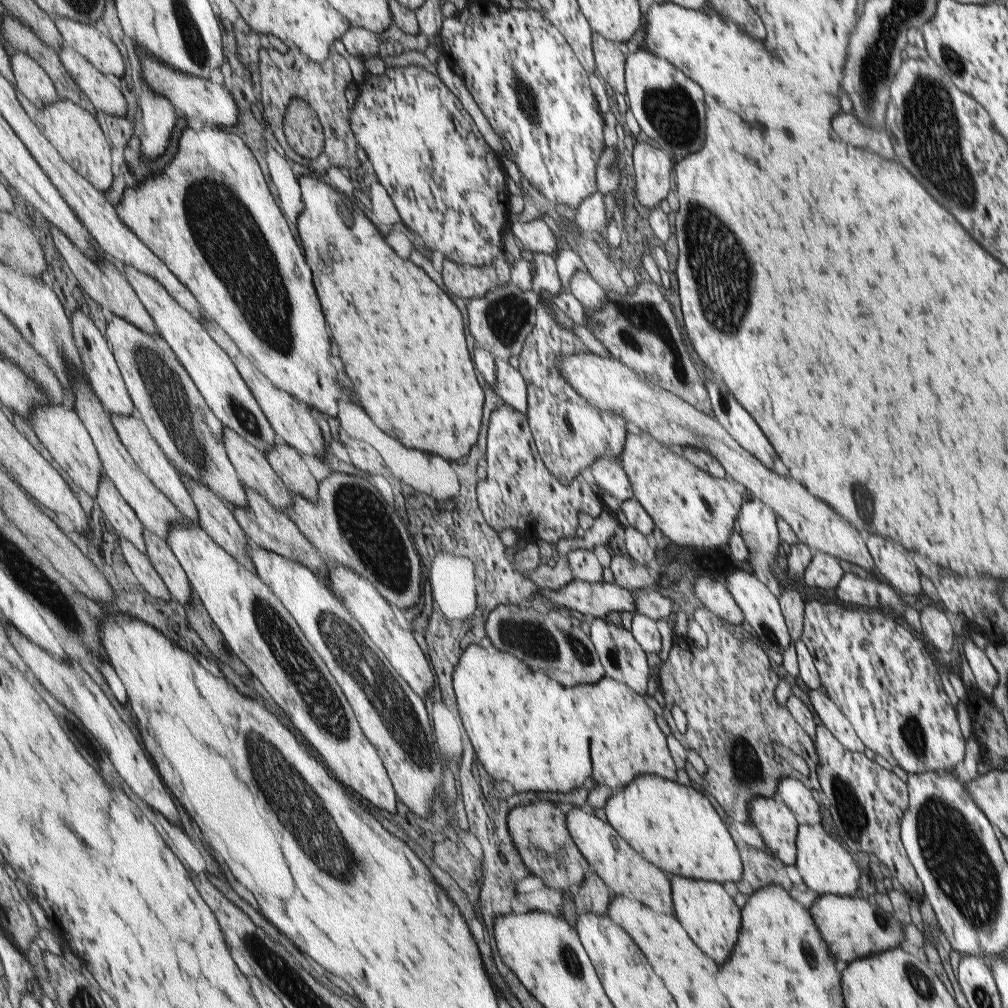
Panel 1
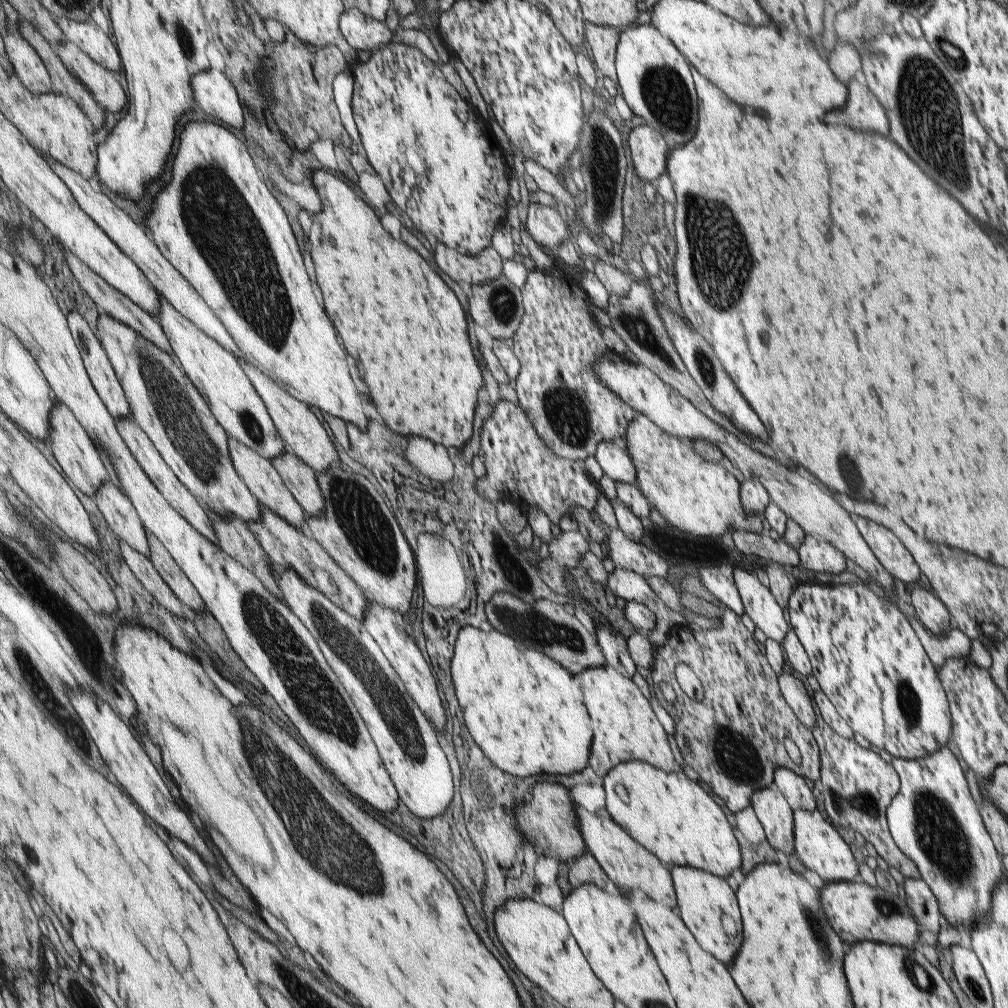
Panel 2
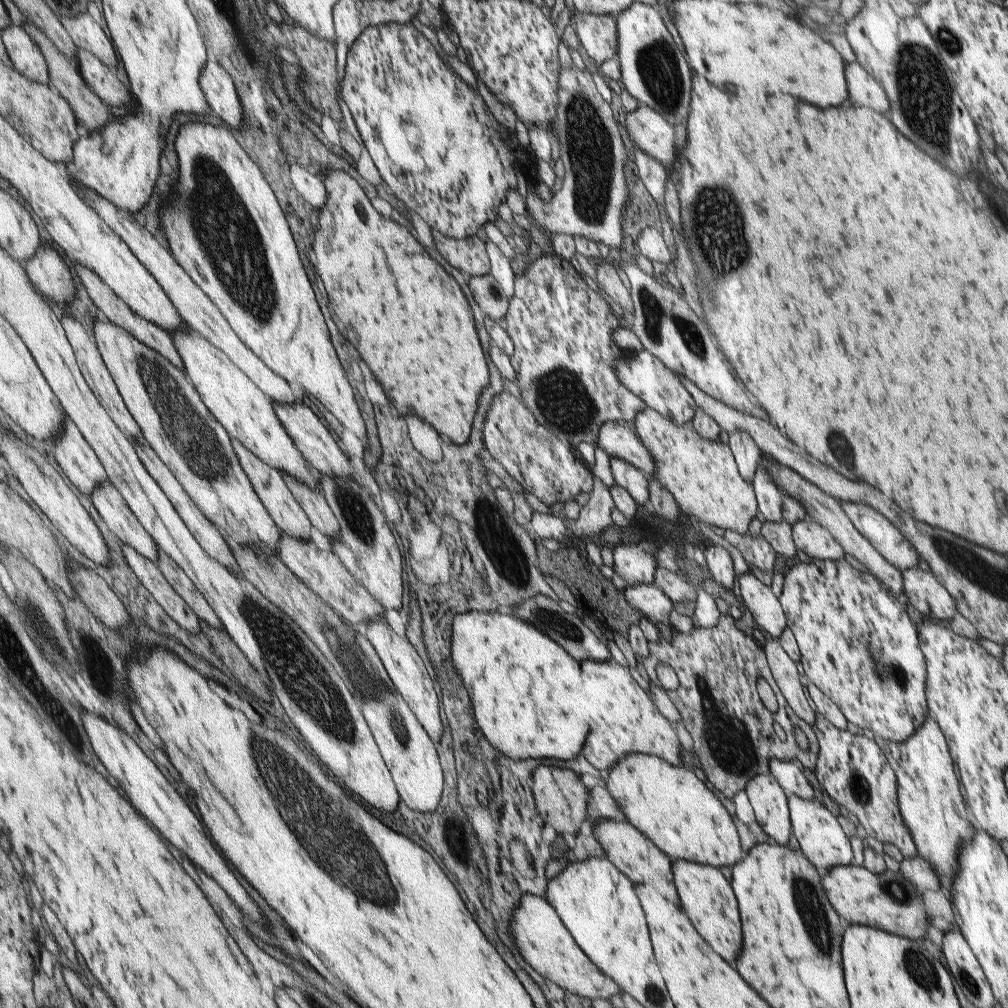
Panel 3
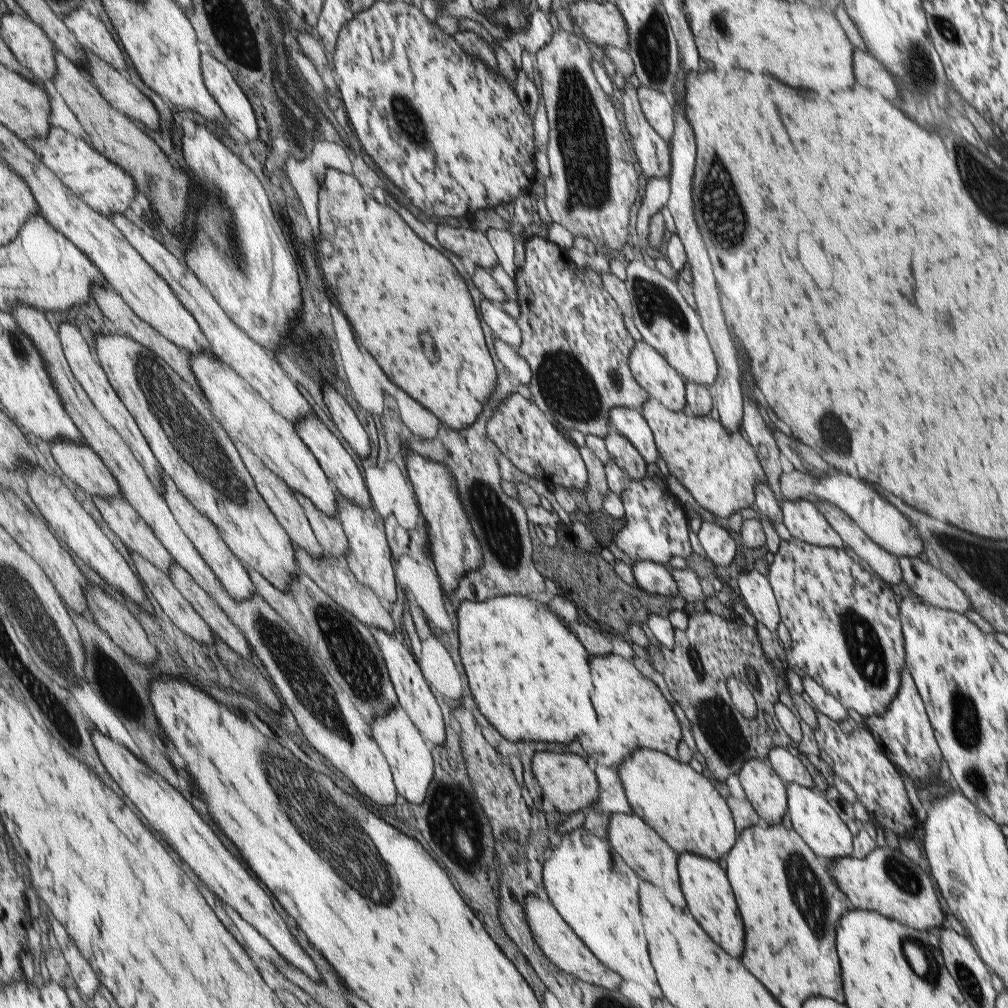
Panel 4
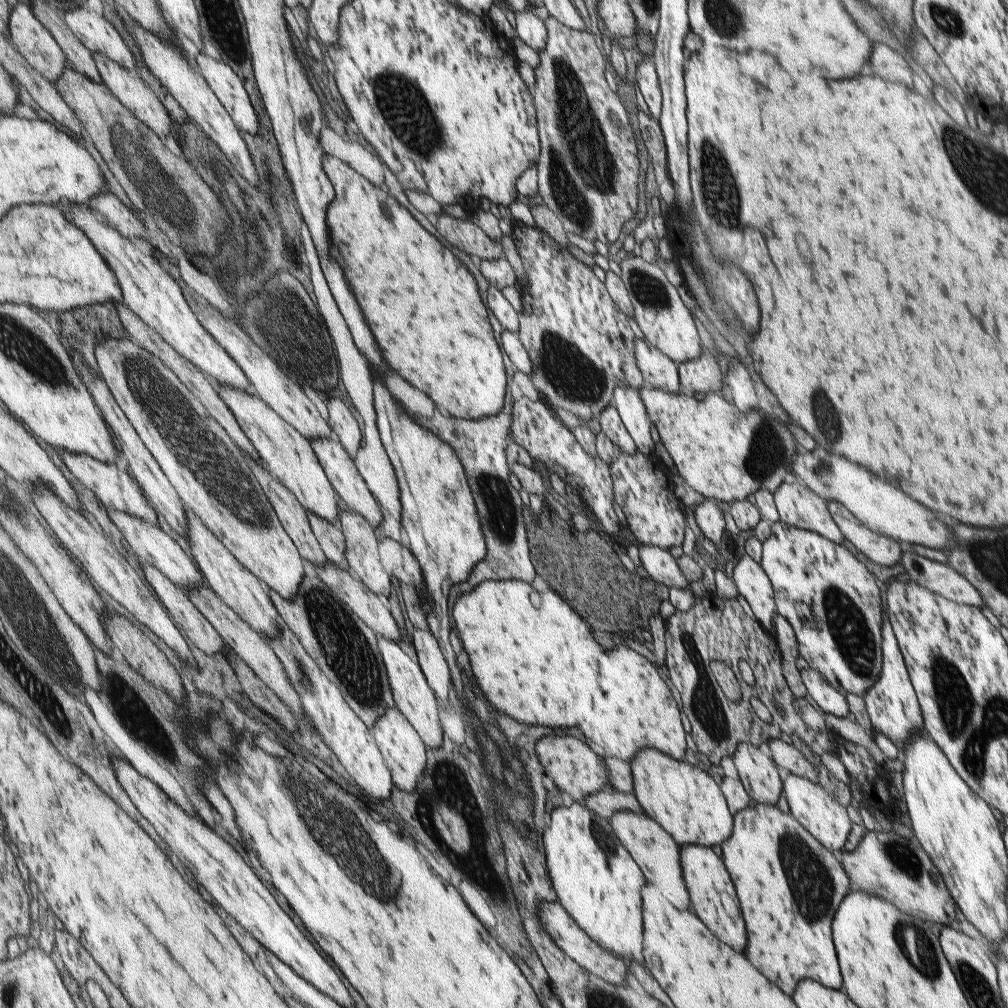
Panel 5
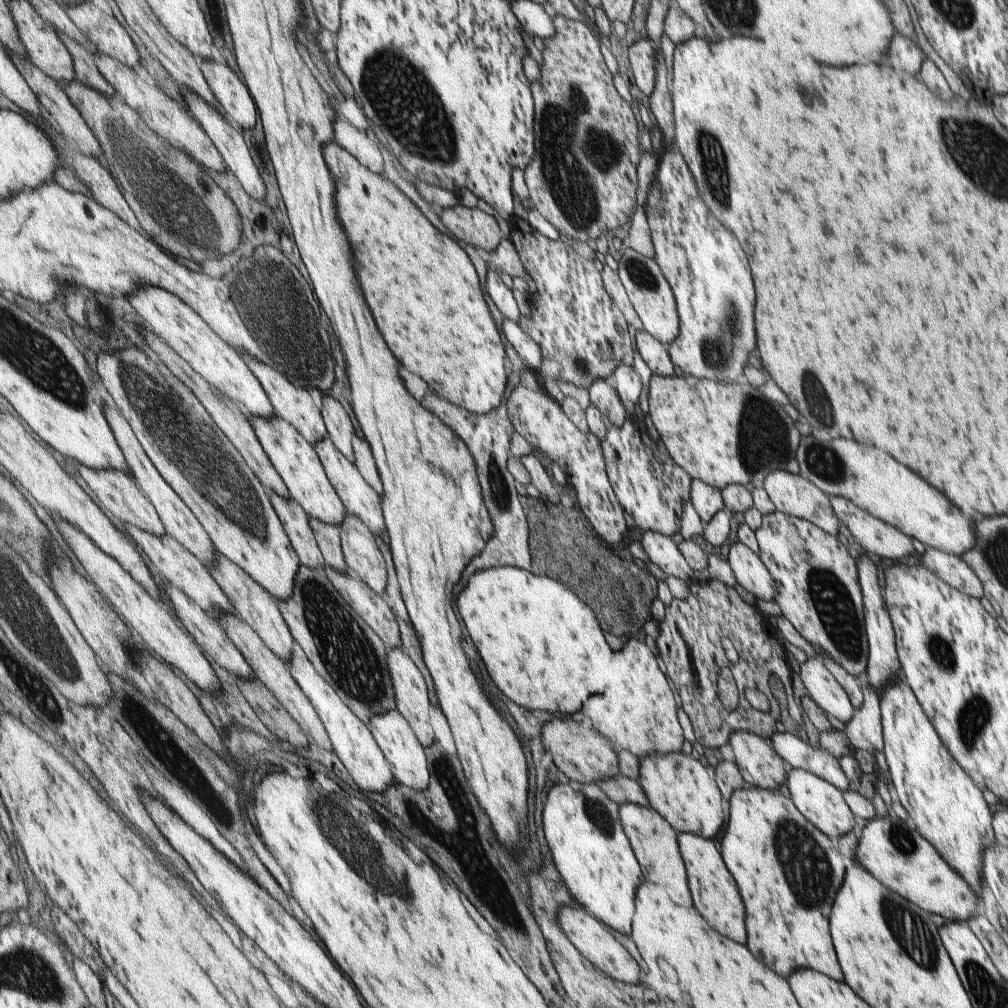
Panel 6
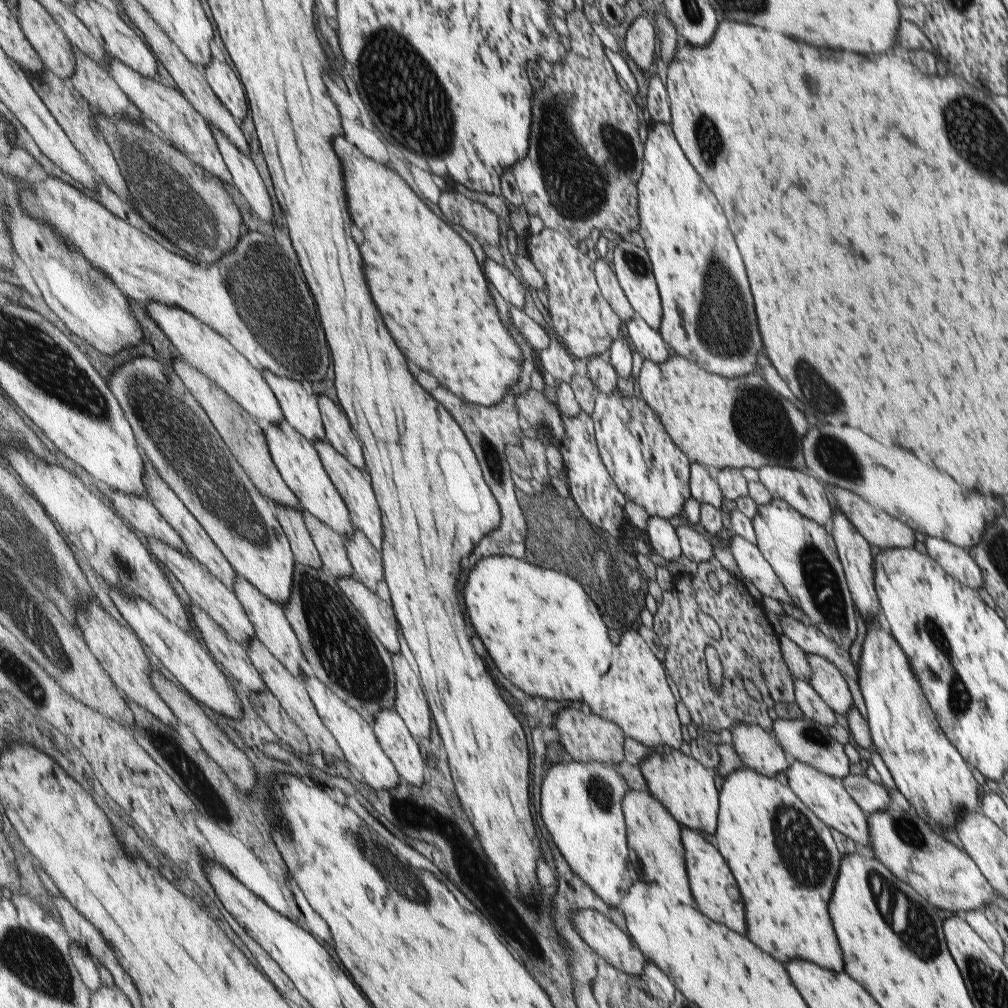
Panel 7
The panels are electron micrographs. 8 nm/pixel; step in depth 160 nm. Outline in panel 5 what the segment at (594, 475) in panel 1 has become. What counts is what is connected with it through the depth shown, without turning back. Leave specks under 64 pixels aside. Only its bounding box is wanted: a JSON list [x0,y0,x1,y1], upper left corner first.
[610,386,654,456]

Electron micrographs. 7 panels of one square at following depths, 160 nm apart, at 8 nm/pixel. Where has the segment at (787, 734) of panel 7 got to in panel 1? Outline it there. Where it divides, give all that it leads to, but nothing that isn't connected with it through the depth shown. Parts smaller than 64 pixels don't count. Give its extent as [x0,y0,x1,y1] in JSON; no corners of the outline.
[776,777,820,825]

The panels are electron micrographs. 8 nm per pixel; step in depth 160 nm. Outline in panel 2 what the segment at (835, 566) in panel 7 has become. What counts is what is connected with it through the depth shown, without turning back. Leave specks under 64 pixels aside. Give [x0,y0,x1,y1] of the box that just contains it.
[788,583,953,760]

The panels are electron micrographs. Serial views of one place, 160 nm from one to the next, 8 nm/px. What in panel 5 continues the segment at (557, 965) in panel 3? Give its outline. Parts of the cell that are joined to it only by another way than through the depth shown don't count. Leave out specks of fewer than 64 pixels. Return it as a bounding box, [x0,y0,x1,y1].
[537,901,628,986]

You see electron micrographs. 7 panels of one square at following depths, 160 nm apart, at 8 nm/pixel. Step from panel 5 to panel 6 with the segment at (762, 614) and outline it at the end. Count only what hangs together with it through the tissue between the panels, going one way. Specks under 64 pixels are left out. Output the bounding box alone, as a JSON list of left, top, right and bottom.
[727,541,777,601]

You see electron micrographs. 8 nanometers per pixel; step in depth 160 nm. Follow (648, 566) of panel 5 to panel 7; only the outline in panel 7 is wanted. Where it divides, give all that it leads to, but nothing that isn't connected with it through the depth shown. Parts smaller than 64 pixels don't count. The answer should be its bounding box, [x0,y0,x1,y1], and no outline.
[644,517,682,562]

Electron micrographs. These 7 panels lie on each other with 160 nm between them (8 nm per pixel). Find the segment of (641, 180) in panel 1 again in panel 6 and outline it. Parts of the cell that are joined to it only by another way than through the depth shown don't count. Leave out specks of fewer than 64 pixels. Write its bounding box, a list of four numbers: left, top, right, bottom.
[626,37,656,96]

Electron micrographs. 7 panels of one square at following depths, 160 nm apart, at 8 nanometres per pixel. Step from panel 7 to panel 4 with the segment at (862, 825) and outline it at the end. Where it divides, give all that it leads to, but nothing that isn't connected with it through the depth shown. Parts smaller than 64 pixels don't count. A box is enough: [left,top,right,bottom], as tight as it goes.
[787,783,853,862]

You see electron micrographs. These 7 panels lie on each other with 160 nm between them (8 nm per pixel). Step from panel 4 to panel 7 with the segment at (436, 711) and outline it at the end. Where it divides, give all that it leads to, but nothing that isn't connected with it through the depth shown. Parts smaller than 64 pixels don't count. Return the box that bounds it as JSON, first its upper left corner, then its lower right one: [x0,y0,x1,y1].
[392,653,433,743]

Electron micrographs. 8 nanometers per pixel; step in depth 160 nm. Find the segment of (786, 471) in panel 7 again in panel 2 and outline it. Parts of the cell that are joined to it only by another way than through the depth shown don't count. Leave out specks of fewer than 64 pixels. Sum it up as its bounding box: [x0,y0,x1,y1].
[796,535,846,574]

